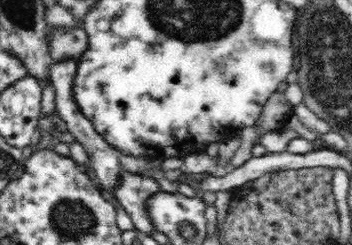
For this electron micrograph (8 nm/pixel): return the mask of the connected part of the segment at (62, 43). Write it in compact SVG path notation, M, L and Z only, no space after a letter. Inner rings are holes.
M55 29L54 32L47 33L49 41L50 56L54 61L69 59L70 57L79 62L83 52L88 50L87 34L84 29Z

